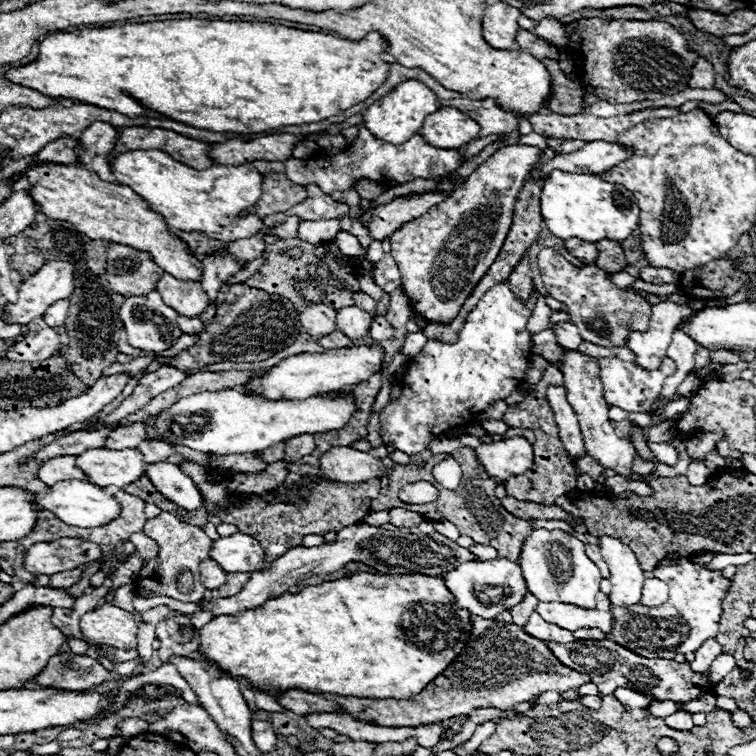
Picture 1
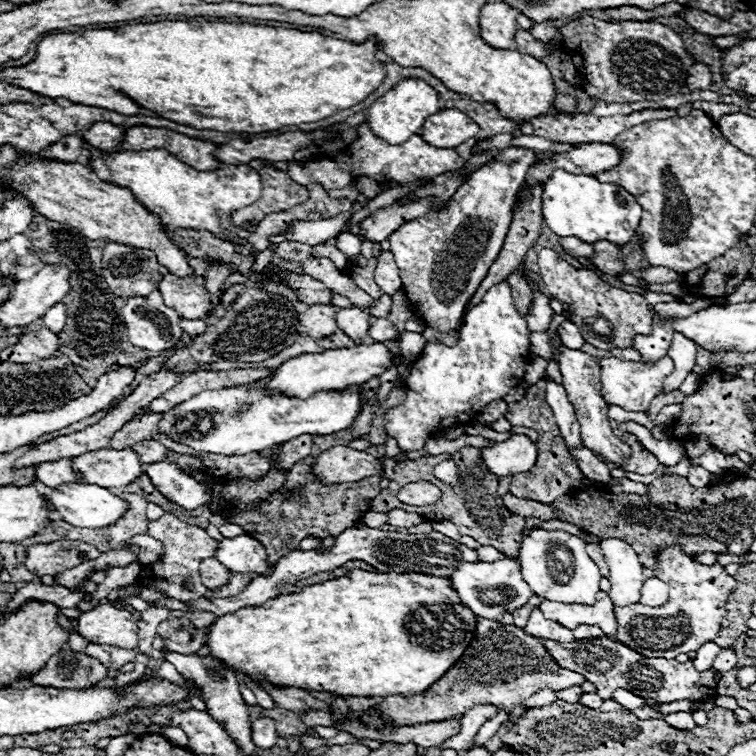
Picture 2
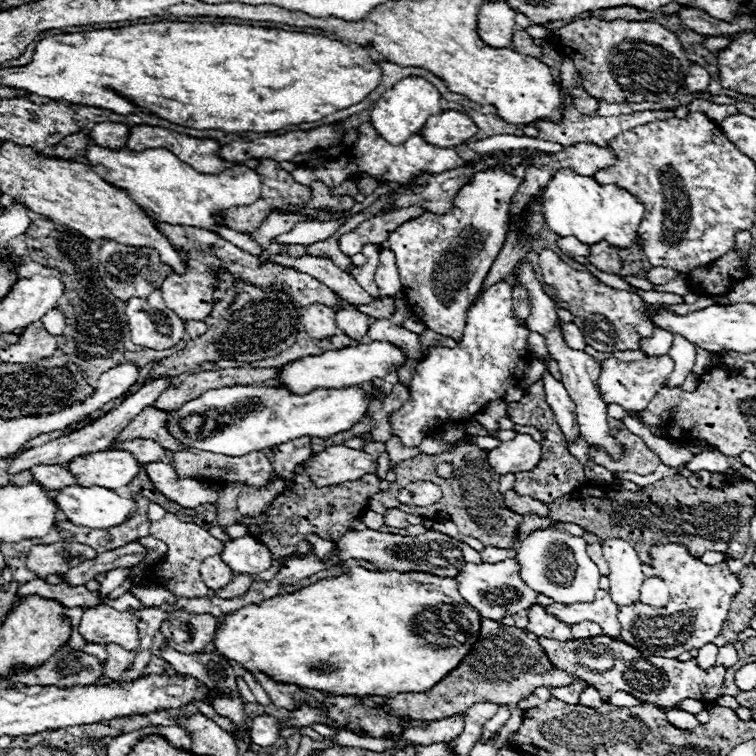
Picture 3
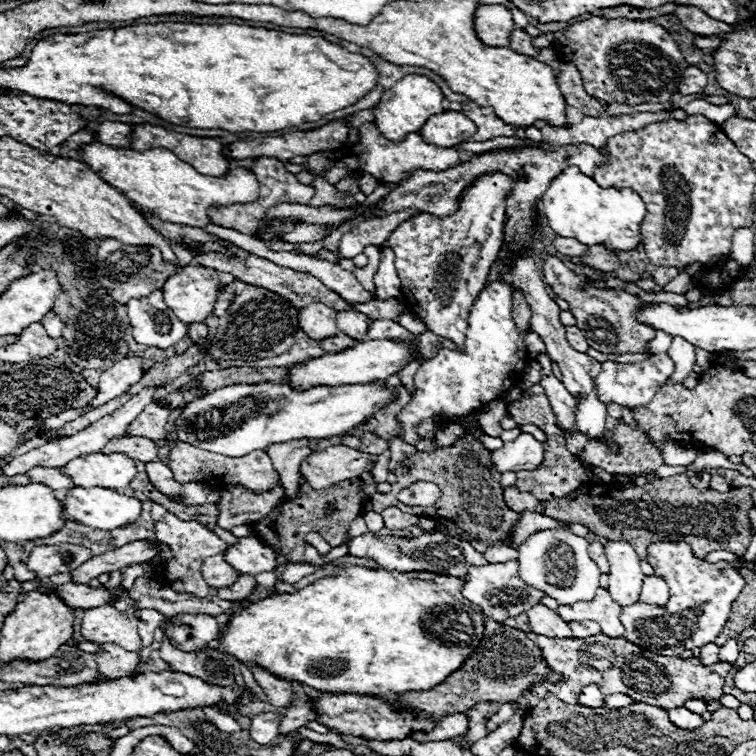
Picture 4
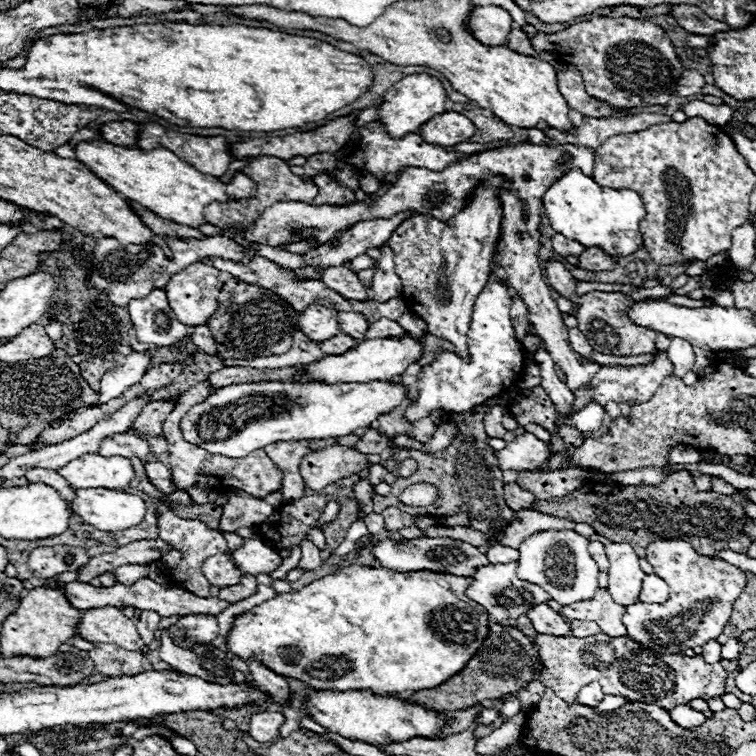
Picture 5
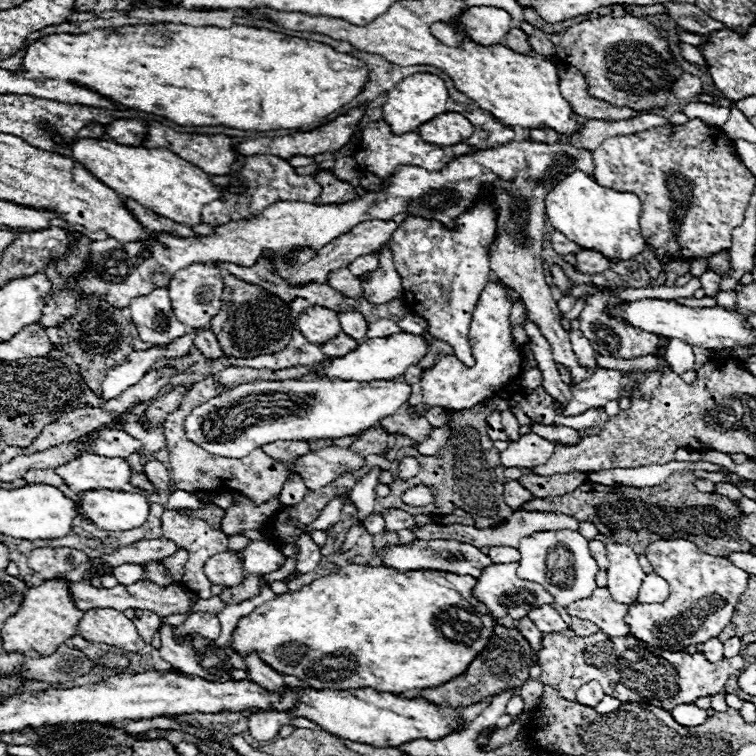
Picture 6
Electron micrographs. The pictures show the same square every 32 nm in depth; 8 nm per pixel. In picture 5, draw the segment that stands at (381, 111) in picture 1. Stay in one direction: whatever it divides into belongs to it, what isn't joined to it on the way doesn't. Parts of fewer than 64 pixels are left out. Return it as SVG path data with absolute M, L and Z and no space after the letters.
M412 74L410 78L402 78L394 90L386 90L382 96L382 104L378 106L378 122L384 126L388 136L402 138L404 134L418 132L418 128L428 122L432 116L444 112L446 92L438 80L434 80L428 74Z

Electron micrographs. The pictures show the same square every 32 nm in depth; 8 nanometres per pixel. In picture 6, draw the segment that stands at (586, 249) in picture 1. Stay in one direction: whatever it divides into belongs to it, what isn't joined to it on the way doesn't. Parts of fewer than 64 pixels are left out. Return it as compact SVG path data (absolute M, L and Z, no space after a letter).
M554 232L550 240L552 240L552 248L554 248L556 254L562 254L564 256L564 254L576 254L576 252L580 252L580 246L576 242L570 242L568 238L564 238L558 232Z

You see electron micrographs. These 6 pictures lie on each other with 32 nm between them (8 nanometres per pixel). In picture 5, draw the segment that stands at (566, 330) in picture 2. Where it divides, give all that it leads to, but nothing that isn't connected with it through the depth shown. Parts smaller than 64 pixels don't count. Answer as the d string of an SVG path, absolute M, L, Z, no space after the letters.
M568 328L568 342L578 354L582 354L584 358L590 358L592 346L588 344L588 340L584 338L584 334L578 328Z

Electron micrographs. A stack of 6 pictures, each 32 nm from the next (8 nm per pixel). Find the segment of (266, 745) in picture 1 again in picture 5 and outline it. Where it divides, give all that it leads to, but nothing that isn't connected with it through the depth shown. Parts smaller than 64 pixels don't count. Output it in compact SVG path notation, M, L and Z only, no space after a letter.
M260 712L250 718L248 734L256 742L274 742L278 738L278 728L284 722L284 716L278 712Z

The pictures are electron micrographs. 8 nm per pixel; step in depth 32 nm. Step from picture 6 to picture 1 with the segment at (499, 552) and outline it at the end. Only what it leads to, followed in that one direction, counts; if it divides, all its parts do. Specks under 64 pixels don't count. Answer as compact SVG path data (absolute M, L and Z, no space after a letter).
M474 544L468 548L476 558L482 558L482 560L490 560L490 558L498 558L496 550L492 546L484 546L484 544Z

